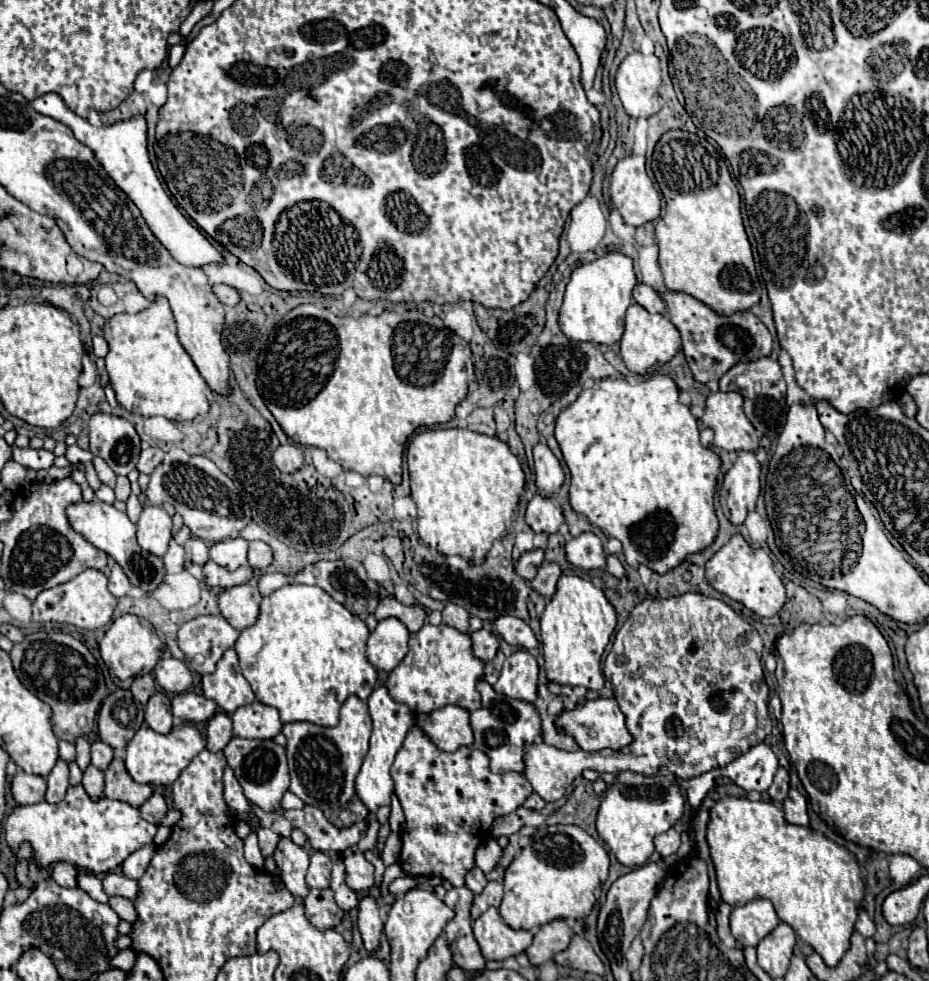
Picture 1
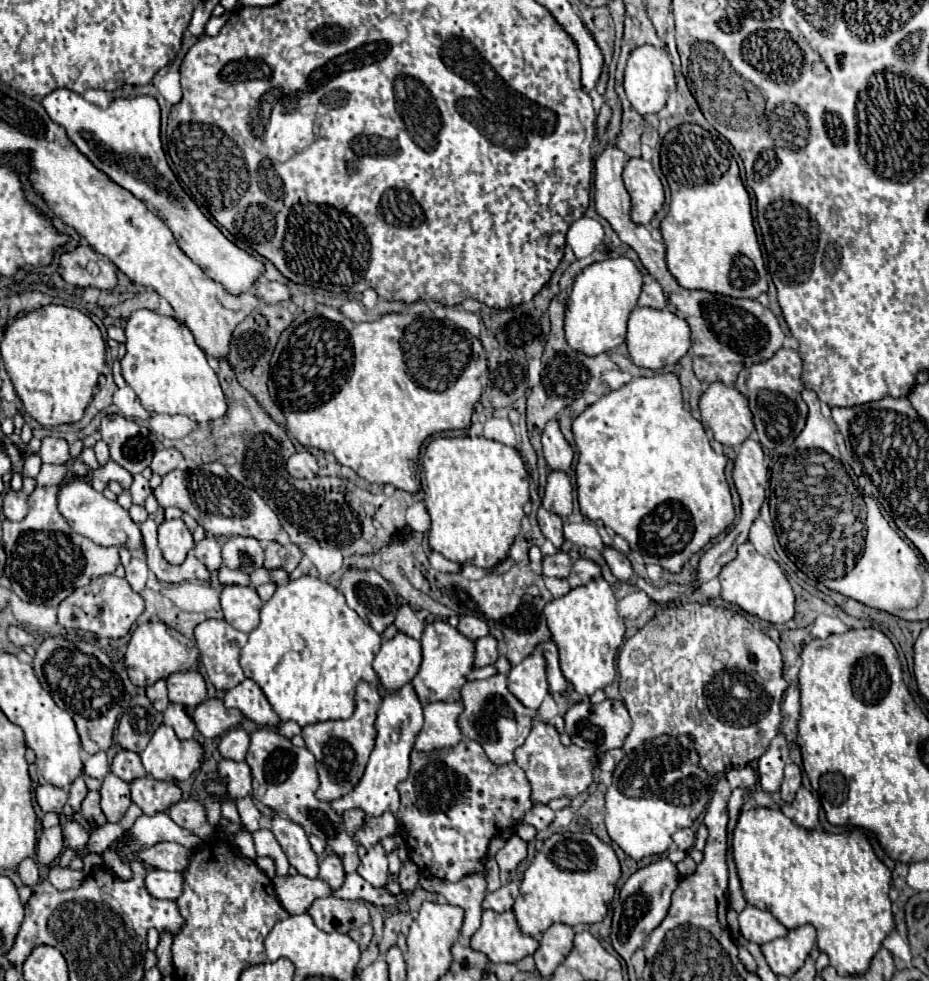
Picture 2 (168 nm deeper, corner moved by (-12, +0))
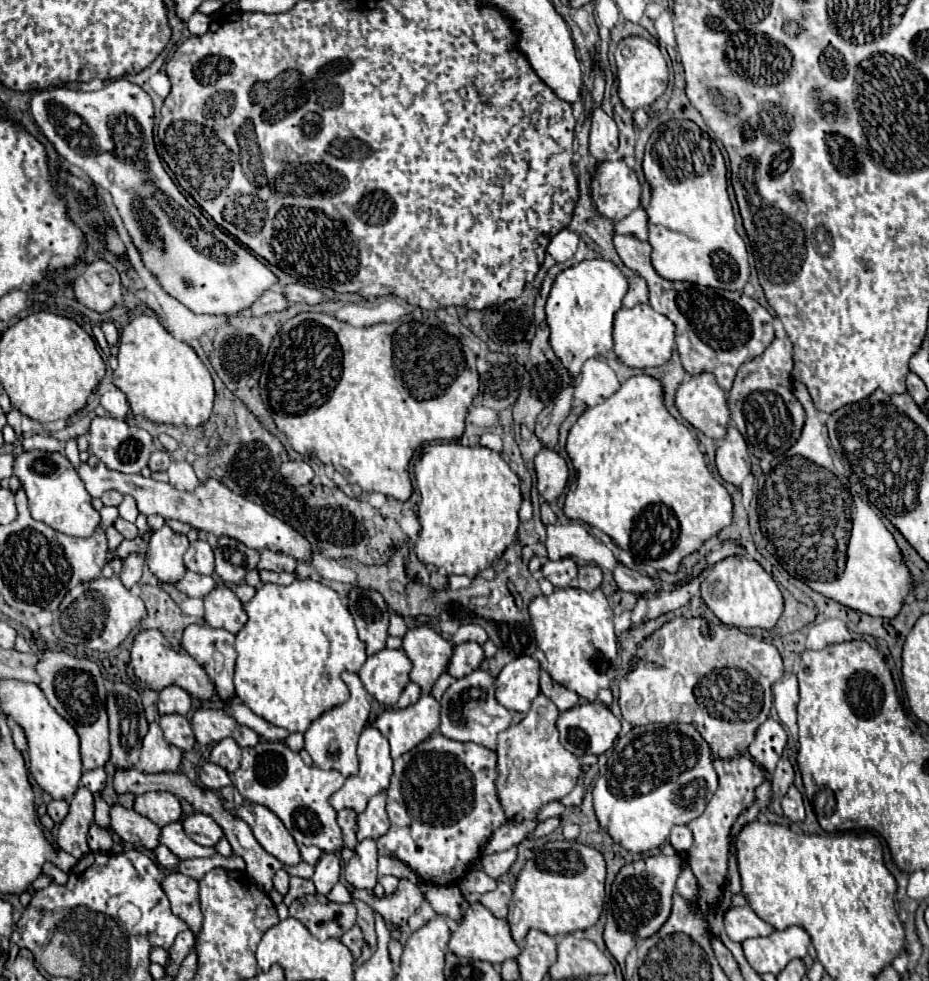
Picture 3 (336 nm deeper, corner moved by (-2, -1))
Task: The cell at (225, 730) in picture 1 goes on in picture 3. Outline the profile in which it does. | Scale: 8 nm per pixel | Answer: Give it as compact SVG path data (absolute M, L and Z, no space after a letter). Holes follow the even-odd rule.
M226 737L226 739L218 741L212 747L210 761L224 767L230 773L234 773L238 769L238 765L240 765L240 747L238 747L238 743L232 737Z

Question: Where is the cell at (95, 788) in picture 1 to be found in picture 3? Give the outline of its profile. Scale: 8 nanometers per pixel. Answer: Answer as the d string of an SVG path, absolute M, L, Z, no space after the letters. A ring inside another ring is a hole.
M120 803L110 807L110 831L114 831L122 841L142 845L146 849L154 849L160 843L160 827L136 811L124 809Z

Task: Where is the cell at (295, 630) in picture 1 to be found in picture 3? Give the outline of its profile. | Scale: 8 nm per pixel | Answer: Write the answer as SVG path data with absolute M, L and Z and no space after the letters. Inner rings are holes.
M296 579L288 587L274 583L262 585L244 609L248 613L248 623L236 635L236 697L272 725L304 733L314 719L348 699L348 687L340 675L344 671L360 671L366 661L366 643L358 639L354 619L338 593L318 581Z

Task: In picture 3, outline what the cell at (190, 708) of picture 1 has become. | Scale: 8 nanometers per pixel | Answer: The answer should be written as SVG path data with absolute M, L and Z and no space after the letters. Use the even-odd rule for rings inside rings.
M198 709L192 717L192 731L200 745L218 743L224 737L236 739L240 747L254 747L260 741L252 729L240 725L222 709Z

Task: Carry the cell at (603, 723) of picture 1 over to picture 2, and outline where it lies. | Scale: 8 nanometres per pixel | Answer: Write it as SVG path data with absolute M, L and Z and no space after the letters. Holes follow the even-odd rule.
M608 698L602 704L592 704L584 700L584 702L576 702L564 714L564 730L576 746L596 750L596 752L608 752L612 748L622 748L626 736L632 730L632 720L630 720L626 706L618 700Z

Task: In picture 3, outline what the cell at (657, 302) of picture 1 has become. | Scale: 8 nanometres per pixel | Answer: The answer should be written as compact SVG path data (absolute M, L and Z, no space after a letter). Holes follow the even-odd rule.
M634 277L630 281L630 287L628 287L628 293L622 301L624 307L634 307L638 303L648 303L648 285L642 277Z

